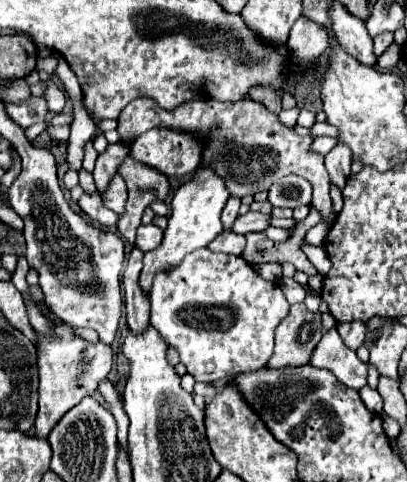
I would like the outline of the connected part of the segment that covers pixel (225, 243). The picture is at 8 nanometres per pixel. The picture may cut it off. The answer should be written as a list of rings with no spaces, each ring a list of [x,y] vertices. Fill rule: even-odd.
[[[222,231],[210,245],[208,249],[212,251],[220,251],[220,253],[232,253],[232,255],[242,255],[246,247],[246,237],[236,235],[232,231]]]

